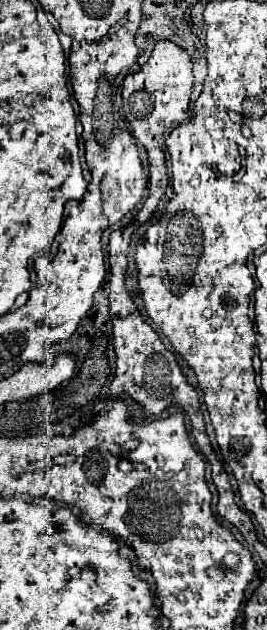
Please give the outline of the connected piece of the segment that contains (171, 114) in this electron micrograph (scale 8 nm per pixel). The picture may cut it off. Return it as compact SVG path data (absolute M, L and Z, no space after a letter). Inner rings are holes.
M158 41L154 45L154 51L150 55L150 59L146 61L146 65L138 71L138 73L132 73L124 79L122 83L122 99L124 99L124 115L132 127L132 133L134 137L138 139L138 143L142 143L146 147L146 153L148 153L148 161L150 161L150 175L148 175L148 181L150 181L149 196L146 201L150 201L154 206L154 213L159 202L164 197L164 191L168 187L168 175L166 175L166 157L164 157L164 137L184 119L190 117L188 113L188 107L190 107L190 93L192 93L192 85L194 85L194 77L192 77L192 61L190 61L190 55L180 49L178 45L174 45L172 41Z

